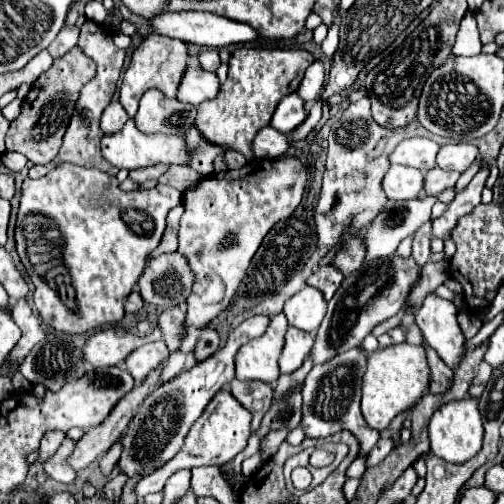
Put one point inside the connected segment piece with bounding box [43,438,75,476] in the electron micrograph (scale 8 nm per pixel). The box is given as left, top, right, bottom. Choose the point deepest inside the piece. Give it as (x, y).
(57, 466)

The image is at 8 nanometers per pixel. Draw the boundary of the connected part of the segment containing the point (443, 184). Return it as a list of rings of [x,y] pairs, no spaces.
[[[433,168],[425,174],[425,182],[423,188],[427,192],[427,196],[437,196],[439,192],[443,192],[449,186],[455,186],[459,178],[459,172],[445,172],[441,168]]]

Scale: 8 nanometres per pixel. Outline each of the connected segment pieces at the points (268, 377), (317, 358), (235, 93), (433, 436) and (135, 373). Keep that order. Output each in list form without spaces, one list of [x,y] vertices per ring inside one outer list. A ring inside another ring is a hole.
[[[283,312],[269,316],[271,324],[267,332],[255,340],[243,344],[235,356],[235,378],[261,380],[275,384],[279,378],[277,360],[281,356],[287,332],[287,318]]]
[[[391,256],[365,262],[359,270],[351,272],[349,278],[343,280],[335,296],[329,300],[327,314],[321,322],[321,330],[311,350],[313,362],[325,362],[341,352],[357,348],[375,324],[401,312],[413,288],[413,282],[419,278],[419,270],[421,268],[415,264],[411,256],[405,260],[399,256]]]
[[[237,48],[229,60],[229,78],[225,80],[225,84],[221,84],[219,96],[215,100],[203,102],[197,108],[195,126],[207,140],[237,150],[247,160],[251,160],[253,136],[269,124],[279,100],[299,88],[303,74],[313,60],[313,54],[307,50]]]
[[[465,396],[463,400],[451,400],[443,404],[443,408],[439,408],[431,418],[429,440],[431,440],[431,452],[447,462],[463,464],[471,456],[475,456],[483,440],[483,422],[477,408],[477,398]]]
[[[149,342],[139,346],[135,352],[131,352],[131,356],[127,356],[125,360],[125,366],[127,366],[127,372],[131,372],[131,376],[139,382],[163,360],[167,360],[167,356],[169,356],[169,350],[165,342]]]

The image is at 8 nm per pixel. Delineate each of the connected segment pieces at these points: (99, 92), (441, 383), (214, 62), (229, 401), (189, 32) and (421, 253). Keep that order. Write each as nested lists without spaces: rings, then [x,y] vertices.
[[[91,20],[83,22],[83,26],[81,26],[79,48],[83,50],[85,56],[89,56],[93,62],[97,62],[97,76],[83,88],[83,92],[79,96],[79,102],[75,106],[75,114],[73,114],[73,118],[71,118],[71,122],[67,126],[67,132],[63,136],[63,146],[61,146],[57,158],[51,164],[33,165],[29,168],[29,178],[41,178],[45,172],[49,172],[51,168],[55,168],[55,166],[59,166],[63,162],[71,162],[71,164],[85,166],[85,168],[99,168],[103,172],[113,170],[113,166],[107,160],[103,160],[101,150],[99,150],[99,140],[103,136],[103,132],[99,128],[99,118],[101,118],[101,112],[105,110],[105,106],[111,102],[111,96],[115,92],[115,84],[117,84],[121,68],[123,68],[125,52],[113,44],[109,28],[99,26],[99,24],[91,22]]]
[[[423,342],[425,352],[427,352],[427,362],[431,368],[431,386],[429,392],[445,392],[451,386],[451,378],[453,378],[453,370],[447,368],[447,364],[443,364],[443,360],[439,360],[439,354],[431,348],[427,348],[427,342]]]
[[[207,50],[207,52],[201,52],[199,54],[199,64],[201,64],[201,68],[203,70],[207,70],[207,72],[215,72],[217,68],[219,68],[219,54],[217,54],[217,50]]]
[[[219,390],[211,402],[207,404],[207,408],[203,410],[201,418],[193,424],[191,432],[187,434],[185,438],[185,444],[181,448],[181,452],[169,460],[165,466],[157,468],[157,472],[151,472],[149,476],[141,478],[137,484],[135,484],[135,494],[139,498],[145,498],[147,494],[151,492],[159,492],[163,486],[165,486],[165,480],[181,470],[181,468],[193,468],[193,466],[221,466],[225,462],[229,462],[235,454],[239,454],[245,446],[247,446],[247,438],[251,436],[251,430],[249,430],[249,424],[251,424],[251,414],[229,394],[229,390]]]
[[[161,12],[159,16],[153,16],[149,20],[149,24],[159,34],[165,34],[171,38],[181,38],[181,40],[185,40],[189,44],[197,44],[197,46],[211,46],[211,48],[251,42],[257,38],[257,32],[251,26],[211,14],[211,12]]]
[[[431,222],[423,224],[415,236],[413,236],[413,258],[417,260],[417,264],[425,264],[429,260],[429,254],[431,254],[431,248],[429,248],[429,242],[431,242]]]

